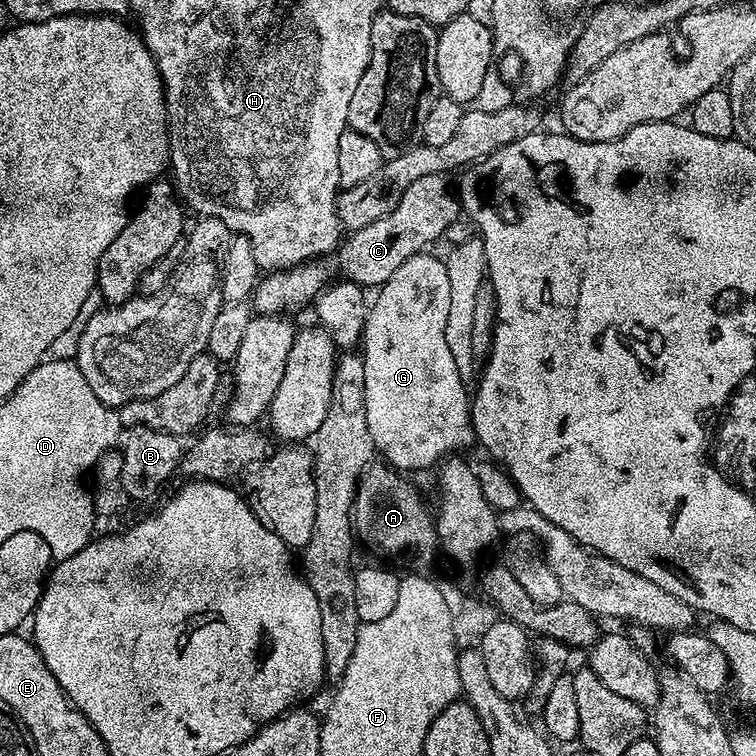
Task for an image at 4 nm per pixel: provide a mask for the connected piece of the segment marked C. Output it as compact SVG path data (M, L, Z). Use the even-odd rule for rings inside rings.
M426 174L426 178L410 182L398 206L394 206L394 210L390 210L386 218L378 218L378 222L370 222L370 226L351 233L337 247L331 259L324 258L319 262L294 264L291 268L269 271L257 283L256 290L250 297L250 304L256 307L257 313L265 316L292 314L288 312L296 312L307 304L309 307L333 279L332 264L336 267L337 277L352 280L358 285L379 286L386 283L390 274L394 274L394 270L398 270L398 266L402 266L406 258L431 249L431 244L443 237L447 227L461 219L460 201L457 193L448 189L448 180L449 177L444 174Z

